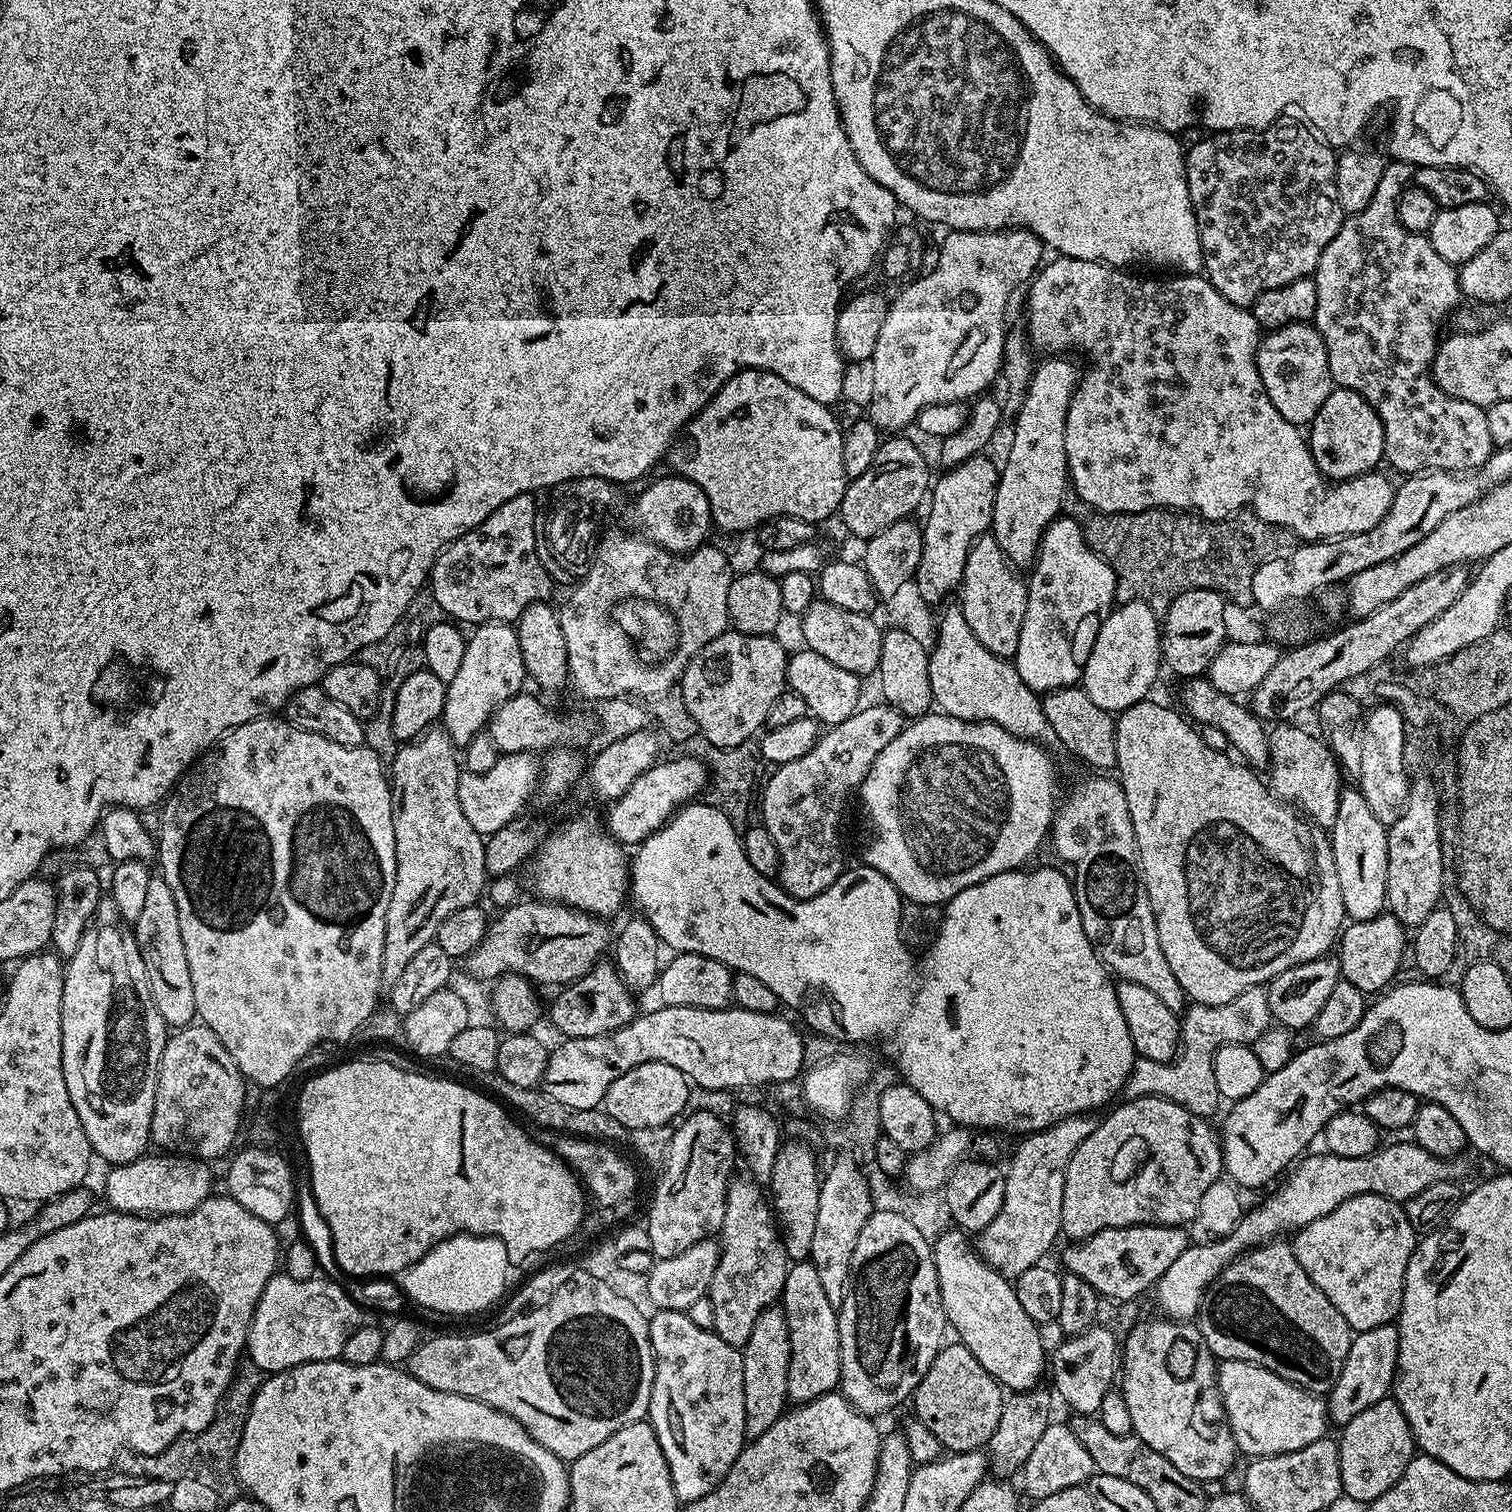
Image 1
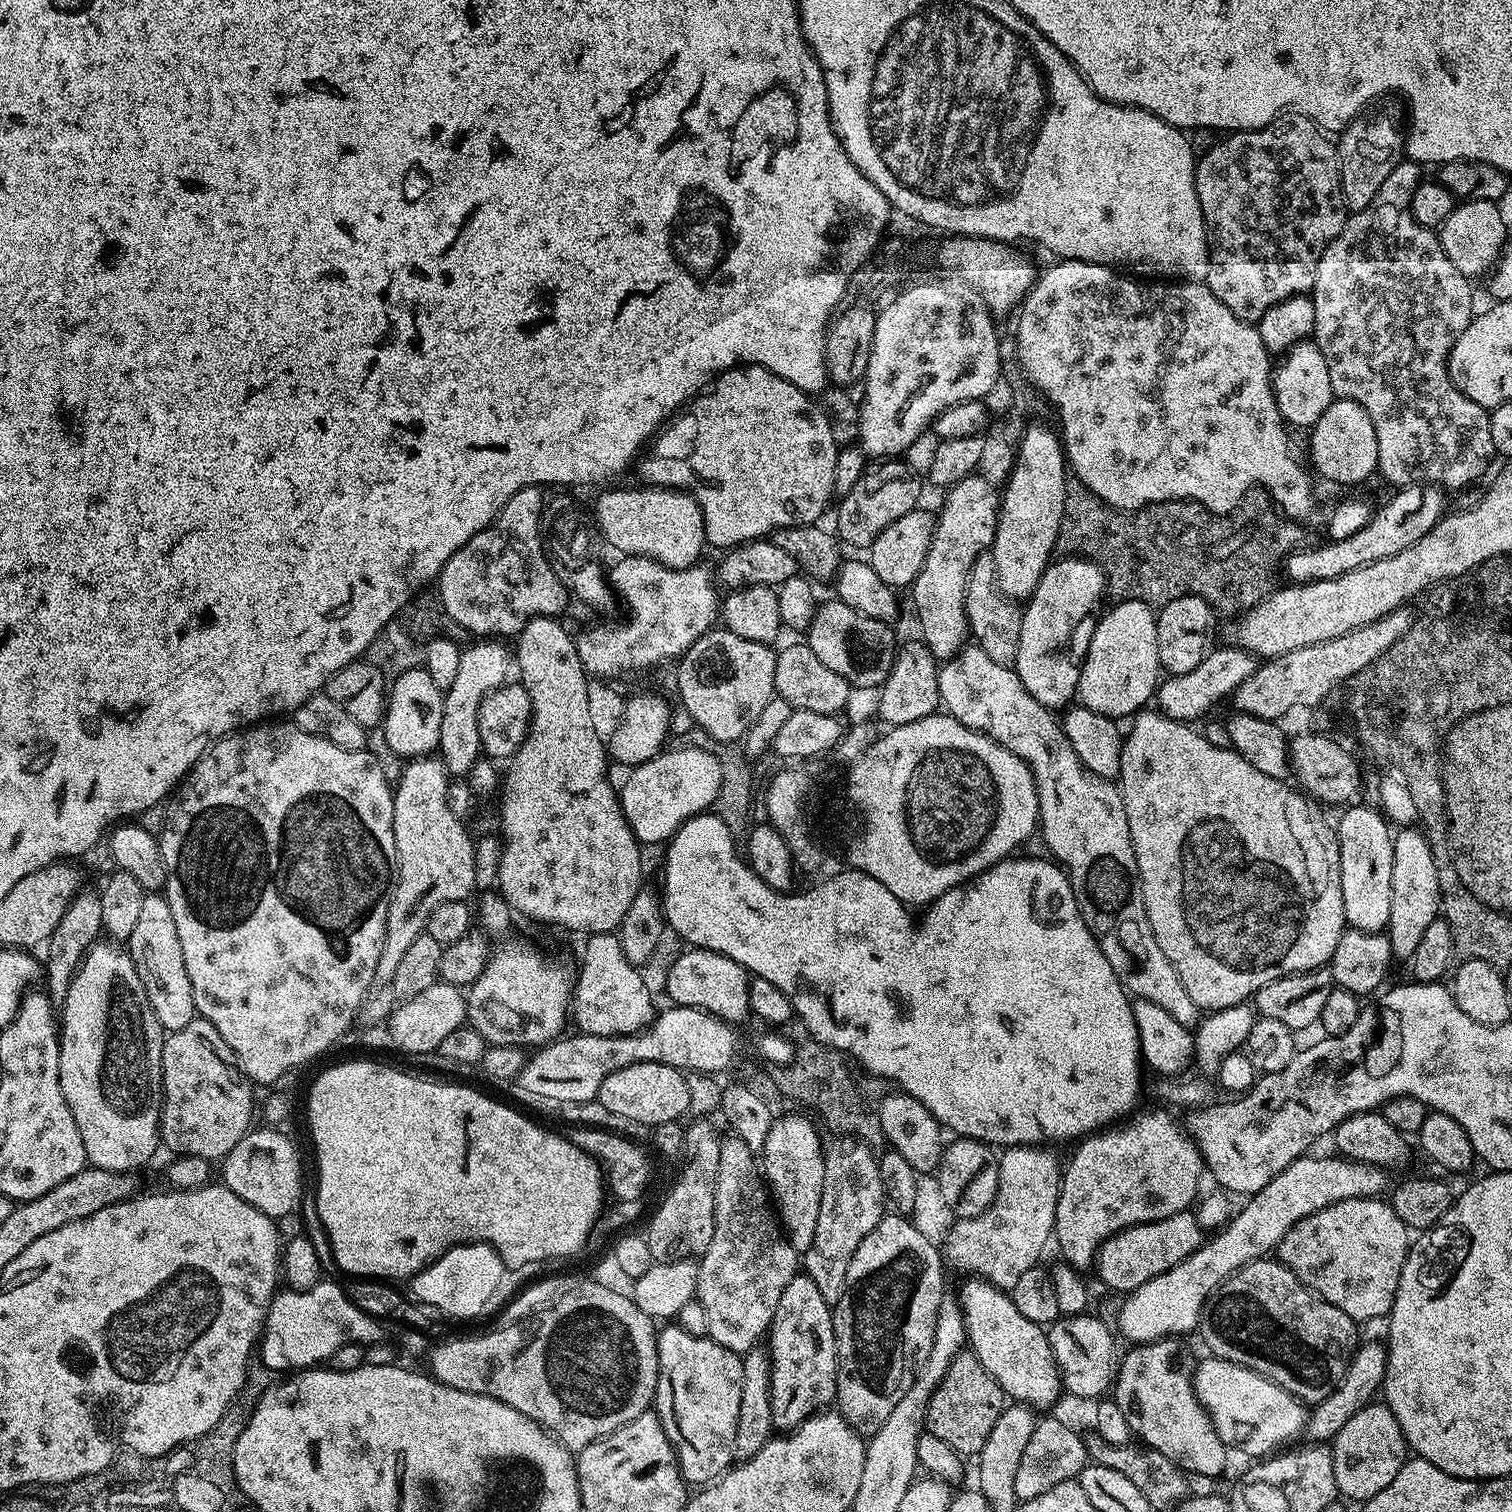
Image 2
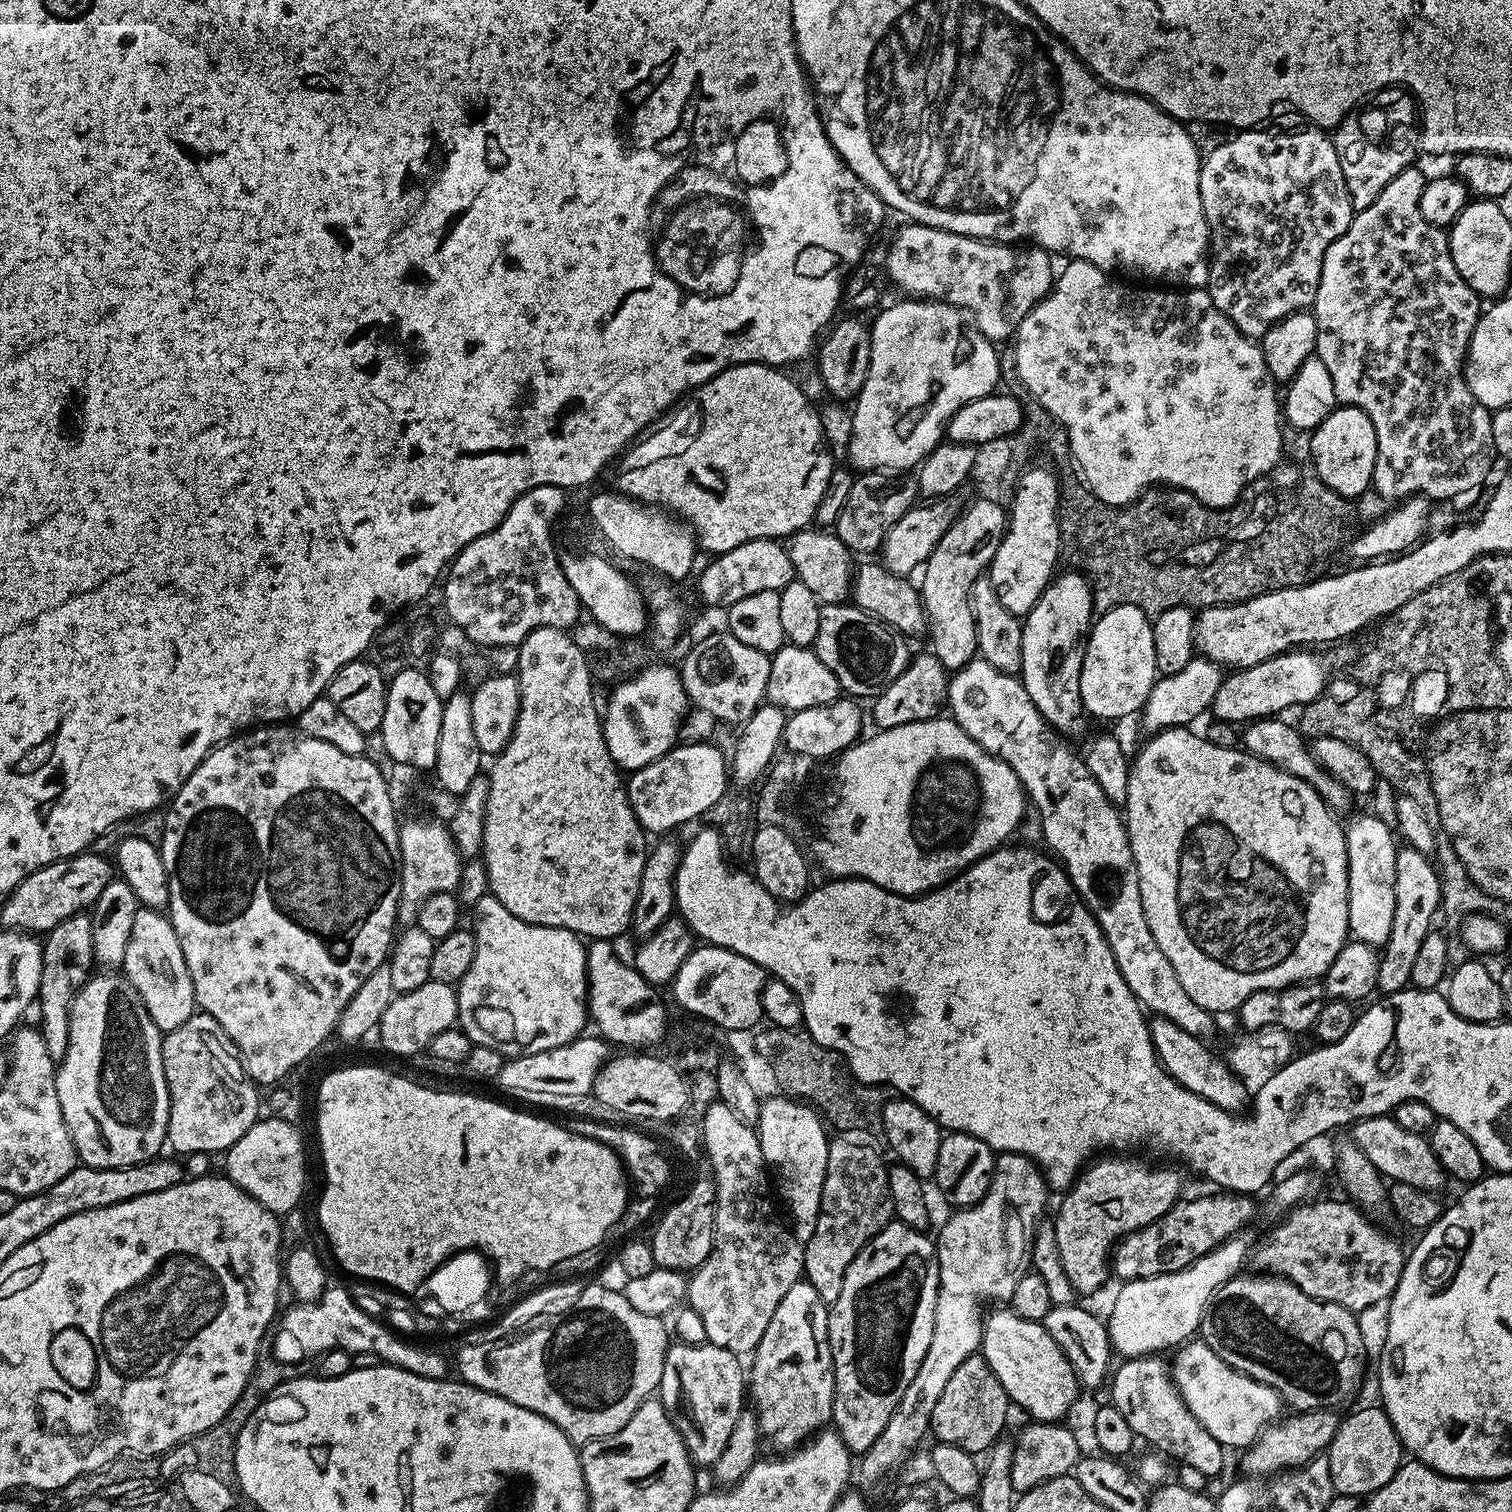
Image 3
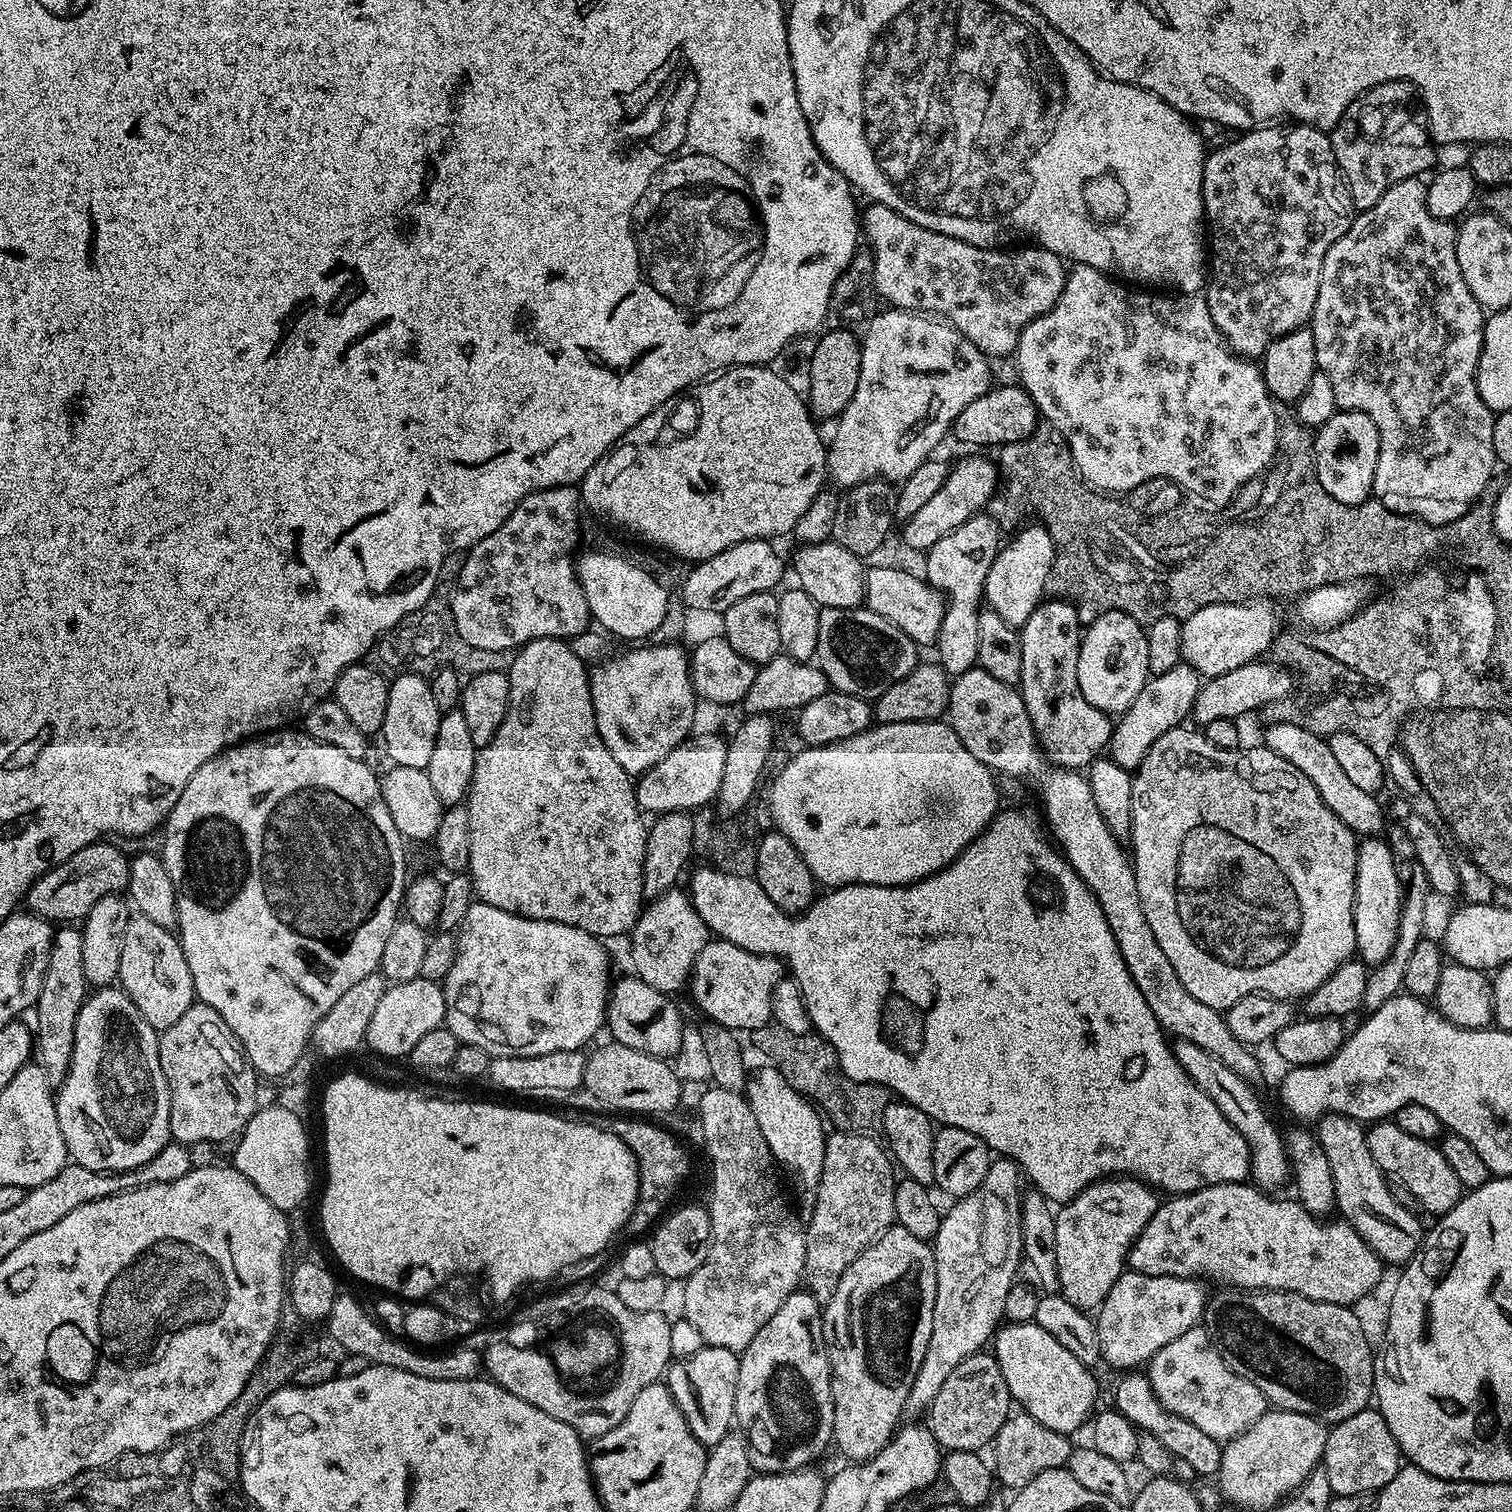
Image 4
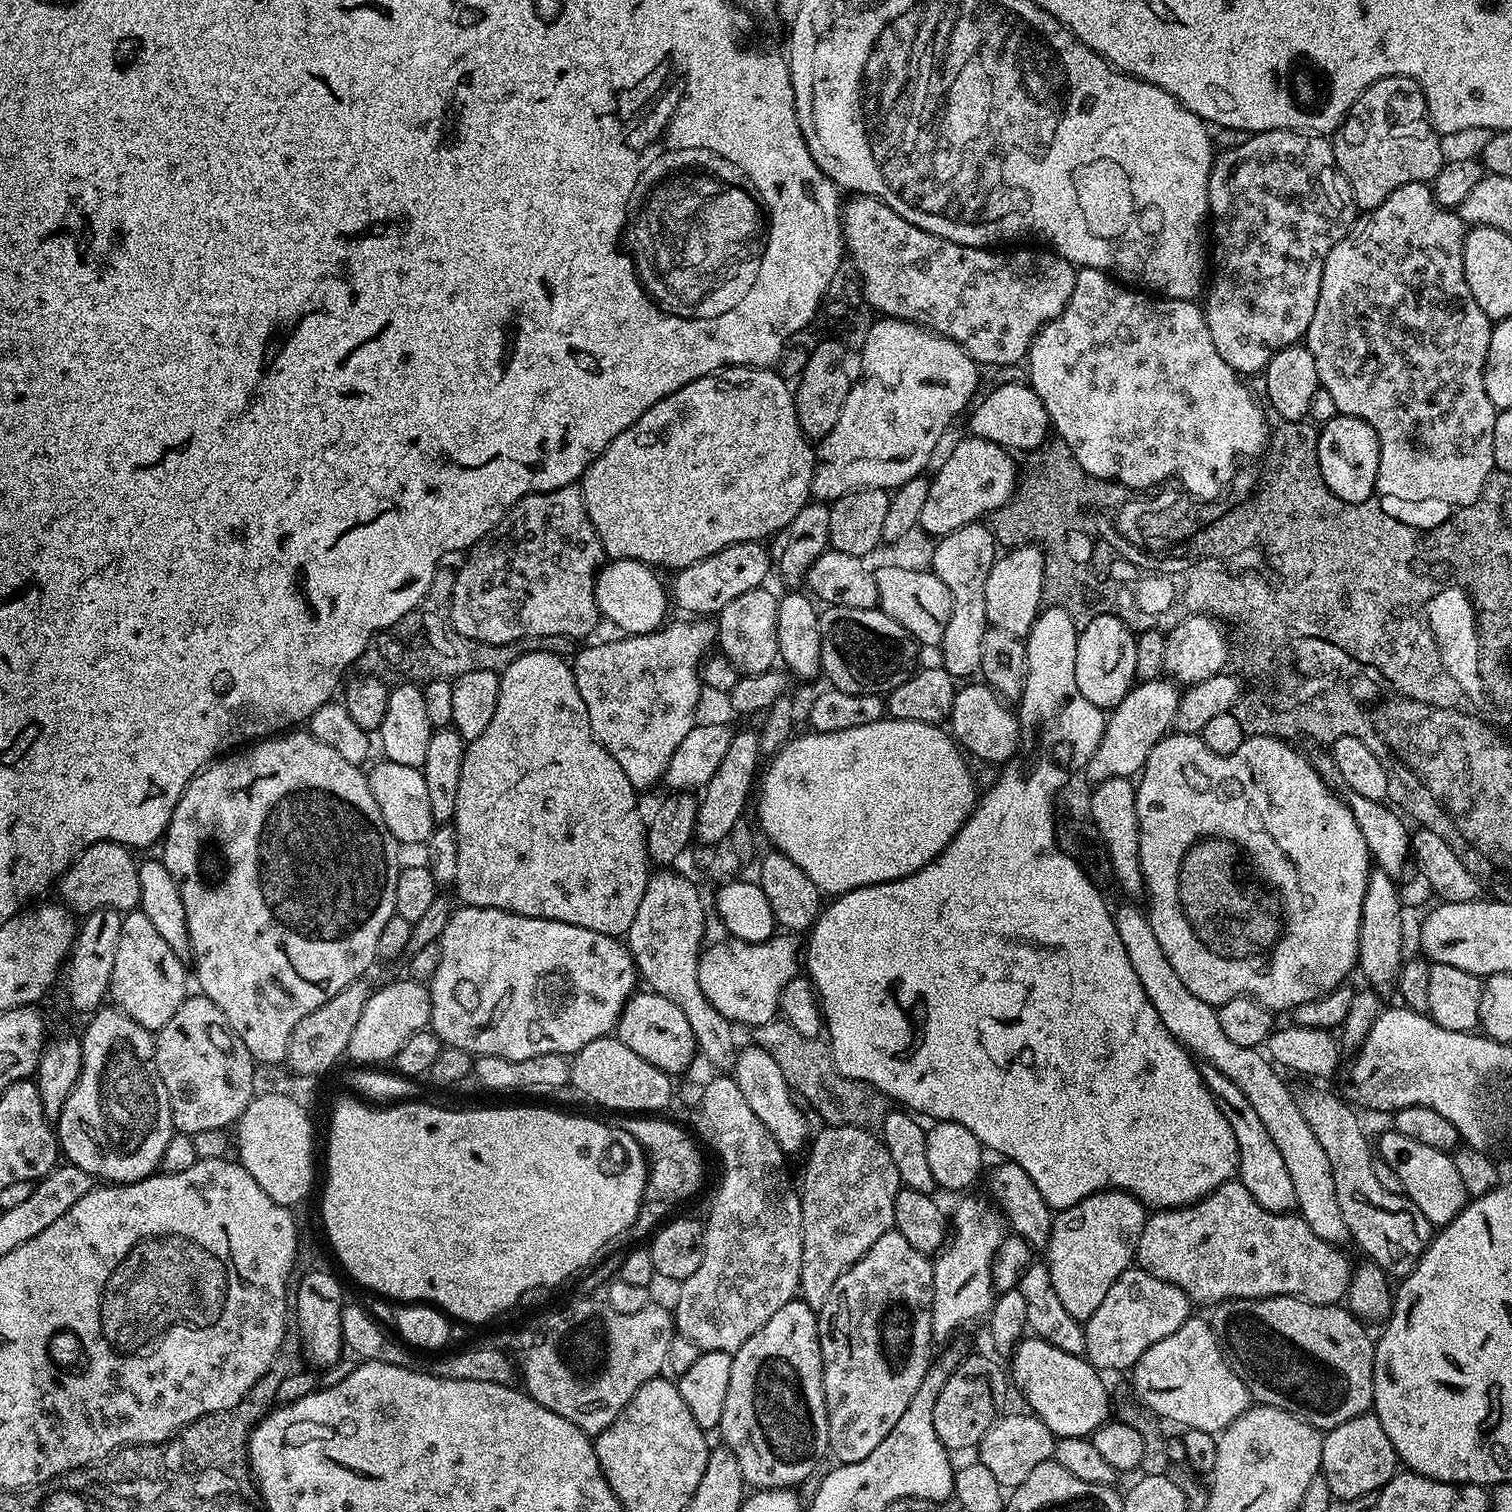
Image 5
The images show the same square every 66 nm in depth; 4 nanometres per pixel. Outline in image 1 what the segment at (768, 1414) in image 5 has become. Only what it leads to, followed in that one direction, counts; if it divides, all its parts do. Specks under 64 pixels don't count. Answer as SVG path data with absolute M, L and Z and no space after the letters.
M811 1259L789 1267L782 1293L782 1307L790 1334L789 1401L803 1402L824 1396L840 1383L838 1309L830 1306L830 1298L826 1298L826 1293L822 1291L818 1270L814 1270Z

